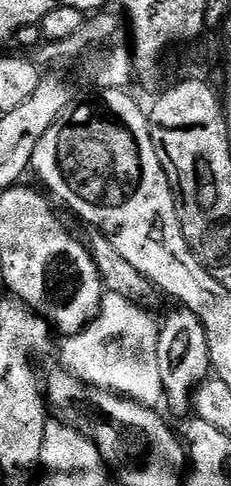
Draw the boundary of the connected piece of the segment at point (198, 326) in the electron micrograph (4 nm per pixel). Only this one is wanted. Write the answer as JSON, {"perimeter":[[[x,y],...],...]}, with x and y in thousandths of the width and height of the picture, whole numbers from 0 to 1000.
{"perimeter":[[[792,632],[762,638],[688,671],[675,689],[675,763],[701,780],[701,796],[732,833],[762,850],[818,848],[835,807],[870,784],[896,784],[918,749],[900,728],[892,681],[840,640]]]}

